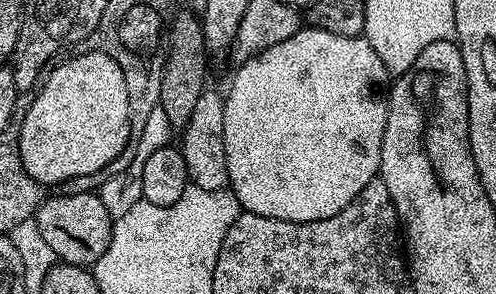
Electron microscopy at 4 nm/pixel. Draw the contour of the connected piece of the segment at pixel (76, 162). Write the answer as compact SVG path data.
M101 49L84 52L46 74L40 89L32 98L23 124L19 126L18 149L22 165L26 167L26 173L44 187L85 179L102 172L111 161L124 154L130 135L131 87L127 85L124 66L113 55L112 58L101 52Z

